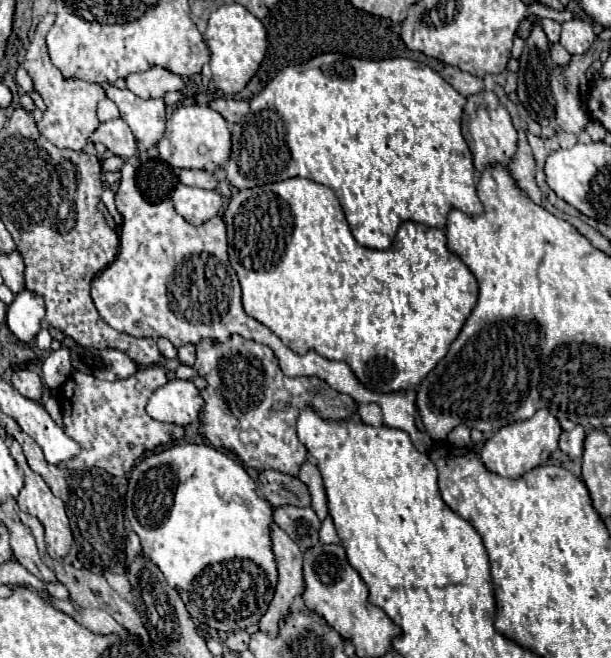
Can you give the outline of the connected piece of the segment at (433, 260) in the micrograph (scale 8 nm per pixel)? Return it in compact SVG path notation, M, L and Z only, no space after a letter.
M285 179L279 183L269 183L265 187L253 187L253 189L245 189L239 191L237 195L231 197L229 201L229 211L235 217L235 243L229 245L229 261L231 267L235 269L241 289L243 289L243 309L249 317L261 321L265 327L269 327L281 341L285 341L293 351L297 353L305 353L309 349L315 349L319 355L333 359L333 361L345 361L355 377L373 391L379 393L391 393L391 391L409 391L415 389L425 377L427 373L447 355L449 345L457 339L461 327L465 325L469 313L473 311L477 297L479 297L479 287L477 287L477 279L475 275L469 271L469 267L459 259L459 255L455 255L449 245L447 245L447 237L443 229L435 229L423 223L415 223L415 221L403 221L399 225L399 231L393 239L393 245L385 251L375 251L375 249L367 249L361 247L355 237L351 235L351 229L345 221L343 209L335 197L335 193L325 187L319 185L311 179Z

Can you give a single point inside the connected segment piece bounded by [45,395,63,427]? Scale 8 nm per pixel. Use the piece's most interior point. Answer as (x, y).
(53, 407)

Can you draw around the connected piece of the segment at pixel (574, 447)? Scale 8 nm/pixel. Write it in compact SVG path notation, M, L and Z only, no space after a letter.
M577 425L571 431L563 431L559 439L559 449L567 453L571 459L579 461L583 455L583 443L585 443L585 431L581 425Z

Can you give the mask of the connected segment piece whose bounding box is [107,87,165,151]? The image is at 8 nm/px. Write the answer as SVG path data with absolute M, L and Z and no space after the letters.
M107 87L107 97L119 107L121 119L135 135L139 151L153 147L165 133L165 101L141 99L129 89Z

